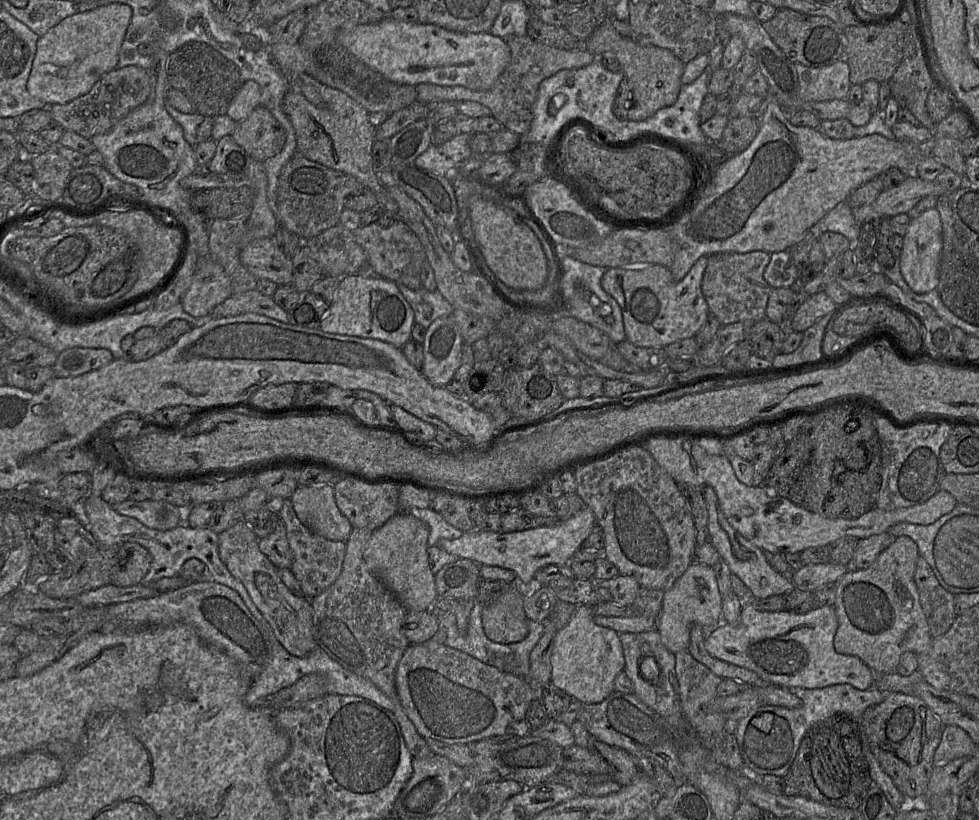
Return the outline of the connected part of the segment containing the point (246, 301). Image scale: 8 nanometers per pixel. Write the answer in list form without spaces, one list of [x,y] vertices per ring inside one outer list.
[[[257,290],[232,294],[213,308],[209,318],[230,317],[245,313],[261,314],[282,323],[289,323],[287,311],[278,306],[272,297],[263,295]]]

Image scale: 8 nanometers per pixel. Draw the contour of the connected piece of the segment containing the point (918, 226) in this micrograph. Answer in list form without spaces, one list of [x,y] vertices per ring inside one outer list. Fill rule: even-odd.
[[[937,209],[925,210],[917,218],[910,219],[903,236],[903,247],[899,259],[902,277],[915,293],[924,294],[937,288],[940,280],[941,252],[942,224]]]

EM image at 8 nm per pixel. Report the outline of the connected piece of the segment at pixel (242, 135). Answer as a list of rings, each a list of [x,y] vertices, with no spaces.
[[[262,105],[237,123],[231,136],[253,160],[262,162],[278,154],[286,142],[285,129]]]

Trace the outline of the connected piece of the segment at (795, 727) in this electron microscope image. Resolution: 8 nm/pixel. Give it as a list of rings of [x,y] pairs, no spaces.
[[[915,670],[909,676],[897,673],[876,675],[874,686],[867,690],[858,690],[850,684],[835,684],[814,689],[791,688],[790,691],[802,700],[800,707],[789,709],[774,705],[759,706],[732,724],[743,762],[760,777],[785,777],[797,756],[803,735],[811,725],[836,713],[845,713],[854,719],[860,719],[869,706],[881,703],[887,693],[913,693],[914,686],[922,681],[922,674]]]

